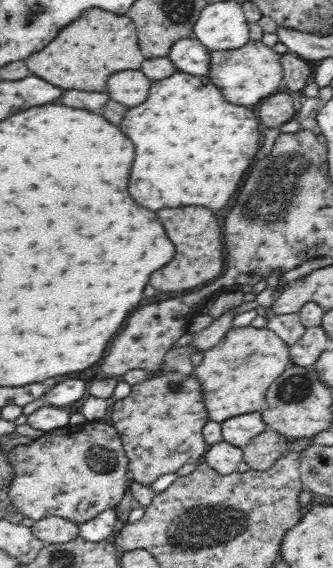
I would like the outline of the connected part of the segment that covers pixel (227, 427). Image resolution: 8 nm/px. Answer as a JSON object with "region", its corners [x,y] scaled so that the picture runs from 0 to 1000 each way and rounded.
{"region":[[[751,725],[673,739],[664,745],[670,778],[709,789],[736,789],[763,768],[802,759],[781,725]]]}

